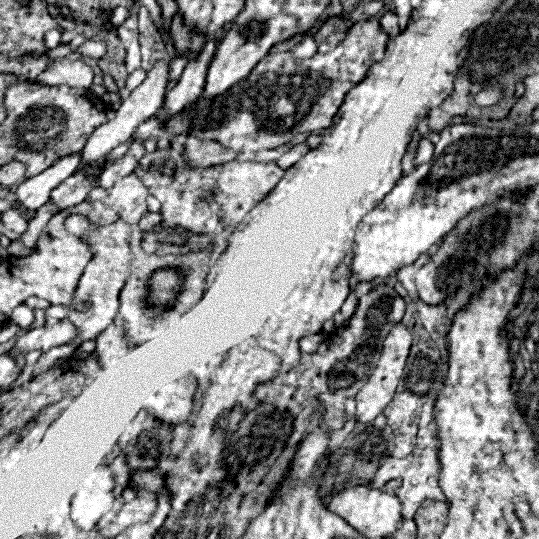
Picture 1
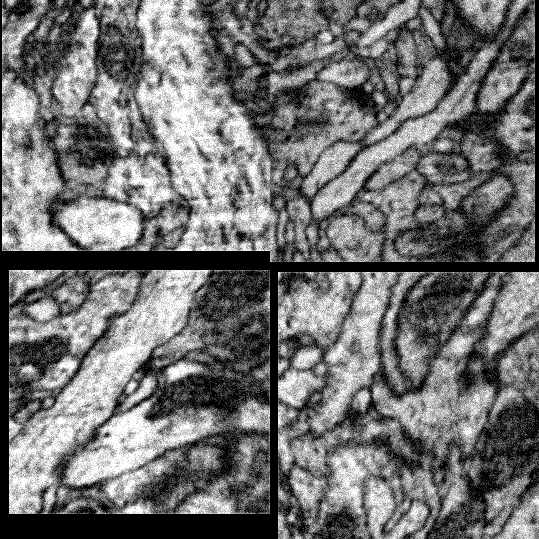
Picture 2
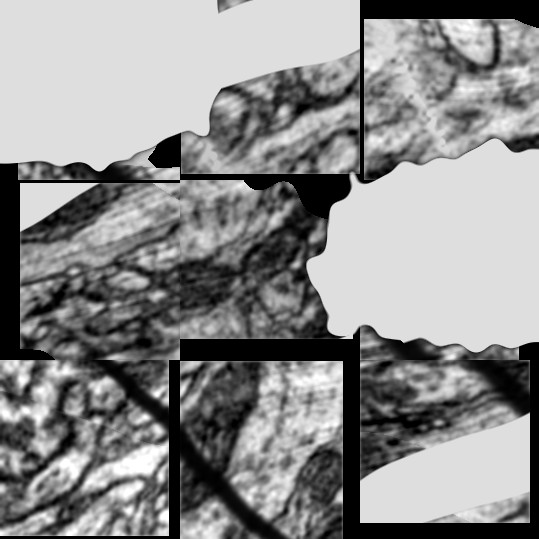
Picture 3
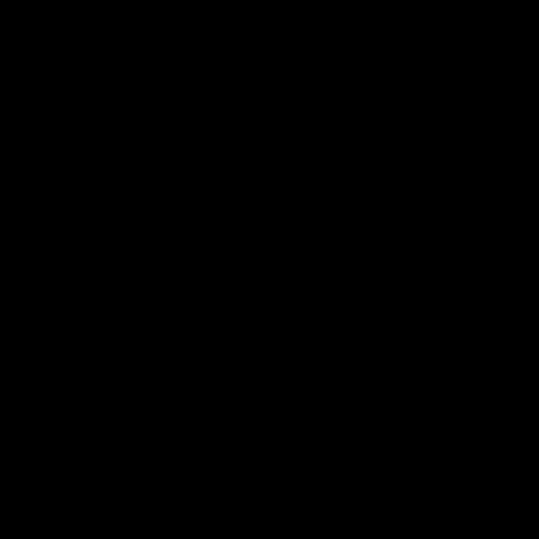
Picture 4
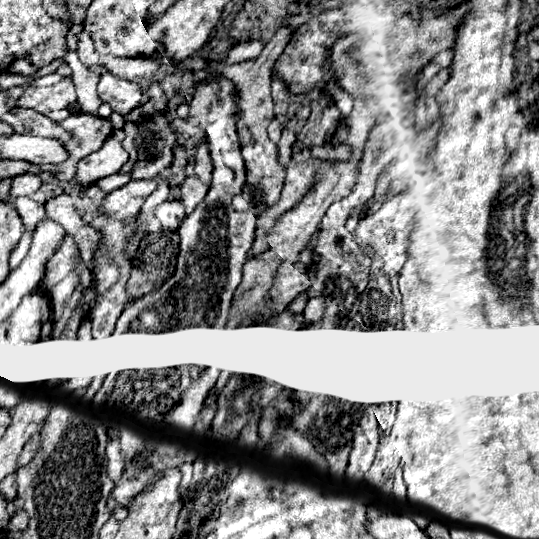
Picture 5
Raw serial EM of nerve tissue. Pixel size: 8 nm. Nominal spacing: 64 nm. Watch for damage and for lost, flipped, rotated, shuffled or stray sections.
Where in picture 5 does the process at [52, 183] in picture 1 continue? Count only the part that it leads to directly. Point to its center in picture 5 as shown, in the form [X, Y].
[104, 163]

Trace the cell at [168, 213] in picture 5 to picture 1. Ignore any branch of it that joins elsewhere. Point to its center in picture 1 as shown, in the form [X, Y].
[152, 218]

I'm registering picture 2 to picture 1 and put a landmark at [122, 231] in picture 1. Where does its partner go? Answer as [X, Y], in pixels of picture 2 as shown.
[388, 232]

